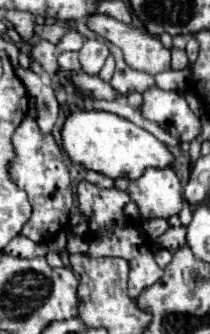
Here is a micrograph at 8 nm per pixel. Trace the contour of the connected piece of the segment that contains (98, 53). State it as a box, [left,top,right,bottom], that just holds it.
[79,40,109,74]

